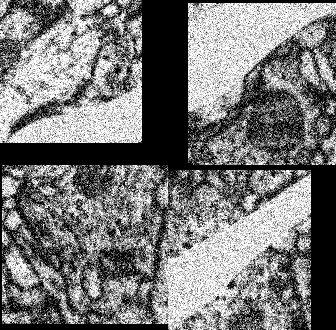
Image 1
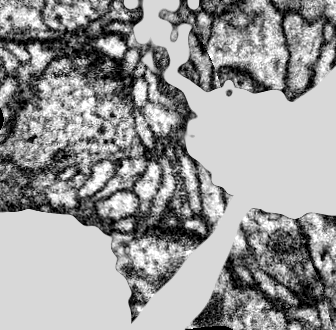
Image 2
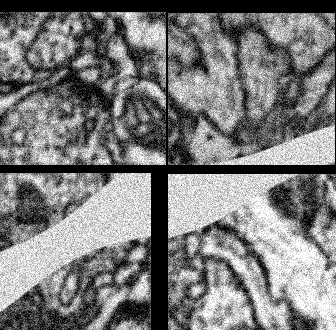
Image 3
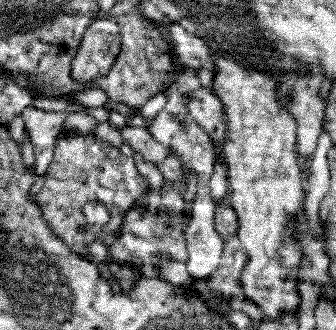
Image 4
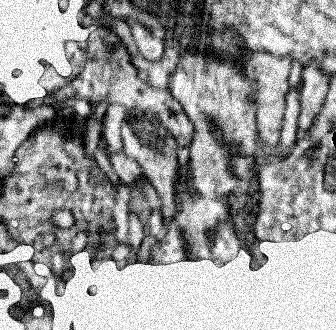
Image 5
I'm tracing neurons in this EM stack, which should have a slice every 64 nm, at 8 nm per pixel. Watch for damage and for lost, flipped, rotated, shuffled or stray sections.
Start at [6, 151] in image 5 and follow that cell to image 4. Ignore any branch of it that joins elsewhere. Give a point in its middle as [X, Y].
[42, 127]

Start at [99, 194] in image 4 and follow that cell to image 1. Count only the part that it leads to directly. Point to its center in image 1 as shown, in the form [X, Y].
[232, 310]

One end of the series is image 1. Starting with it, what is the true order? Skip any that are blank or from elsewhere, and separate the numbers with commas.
1, 3, 2, 5, 4

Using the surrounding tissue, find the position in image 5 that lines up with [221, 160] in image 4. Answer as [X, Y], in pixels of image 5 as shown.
[186, 165]

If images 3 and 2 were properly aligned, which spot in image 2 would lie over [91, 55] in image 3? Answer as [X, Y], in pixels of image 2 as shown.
[118, 21]

